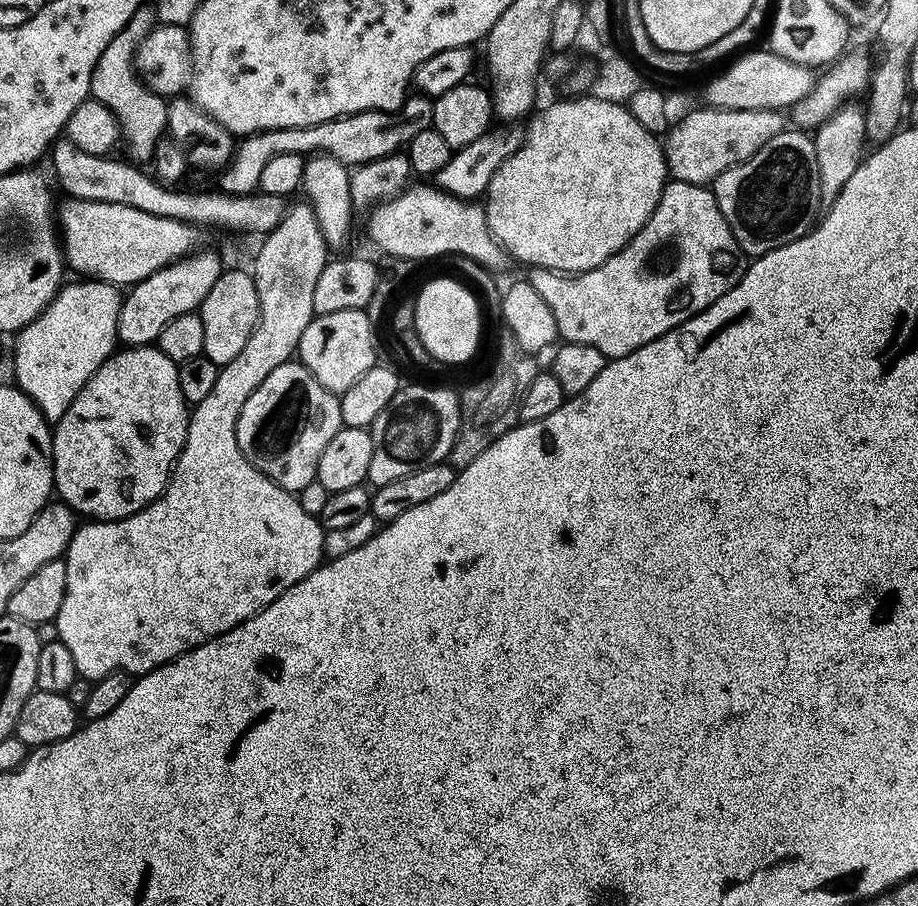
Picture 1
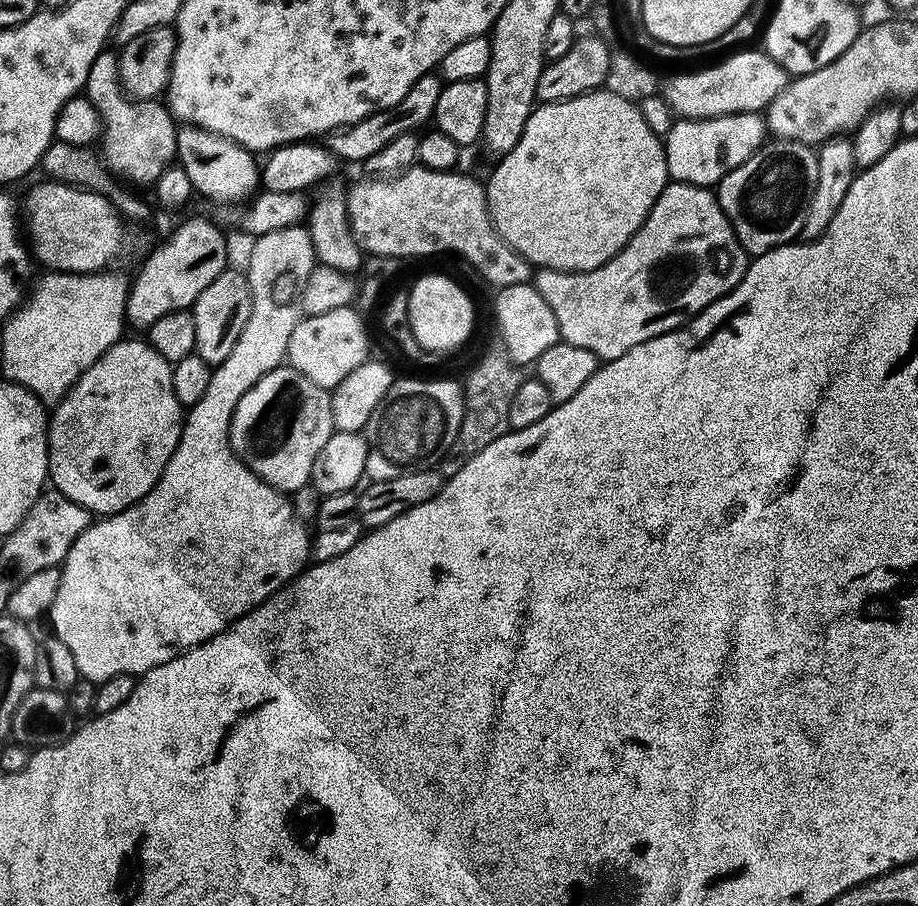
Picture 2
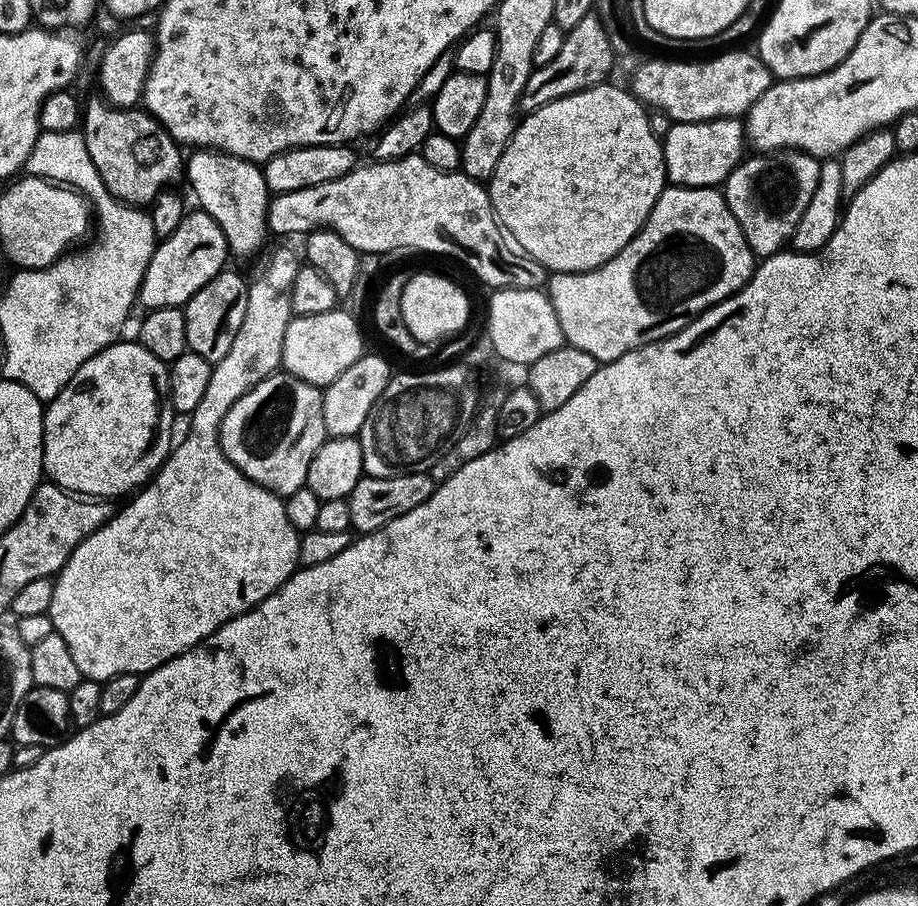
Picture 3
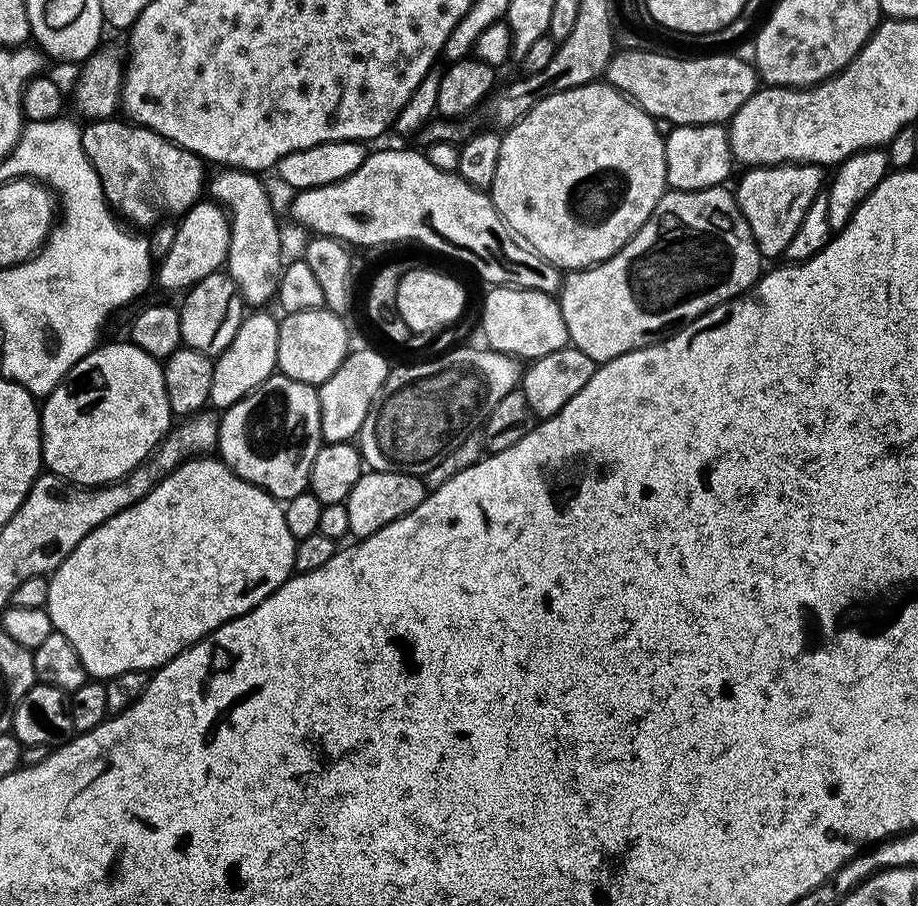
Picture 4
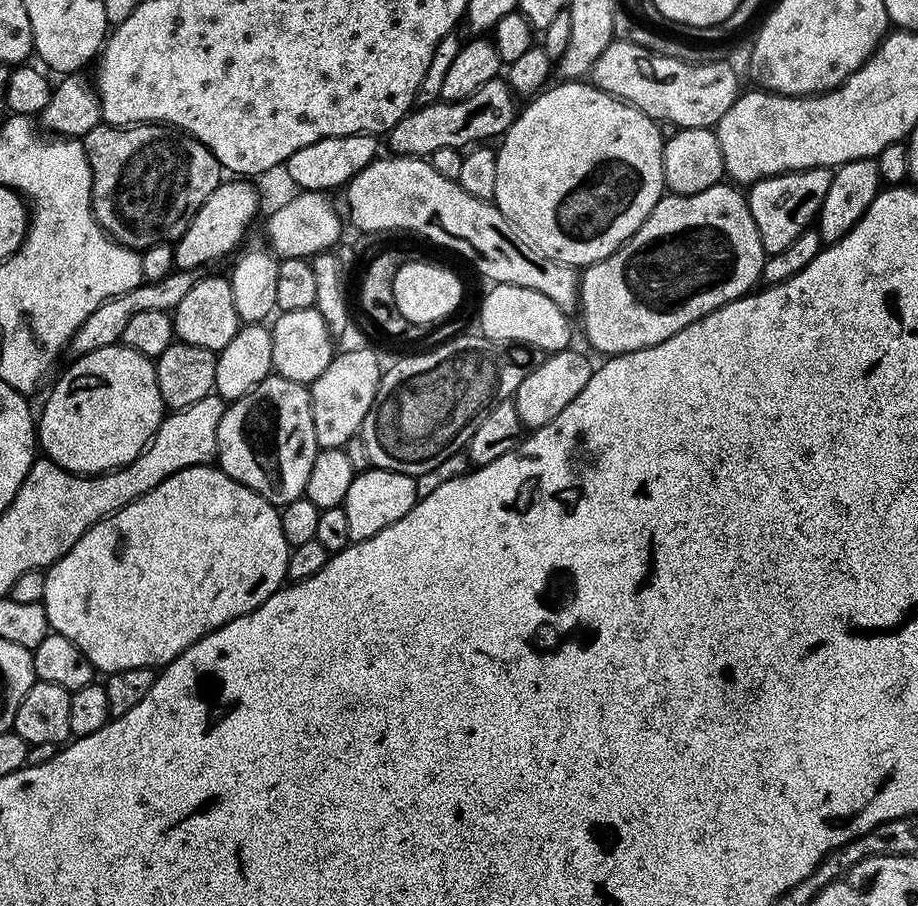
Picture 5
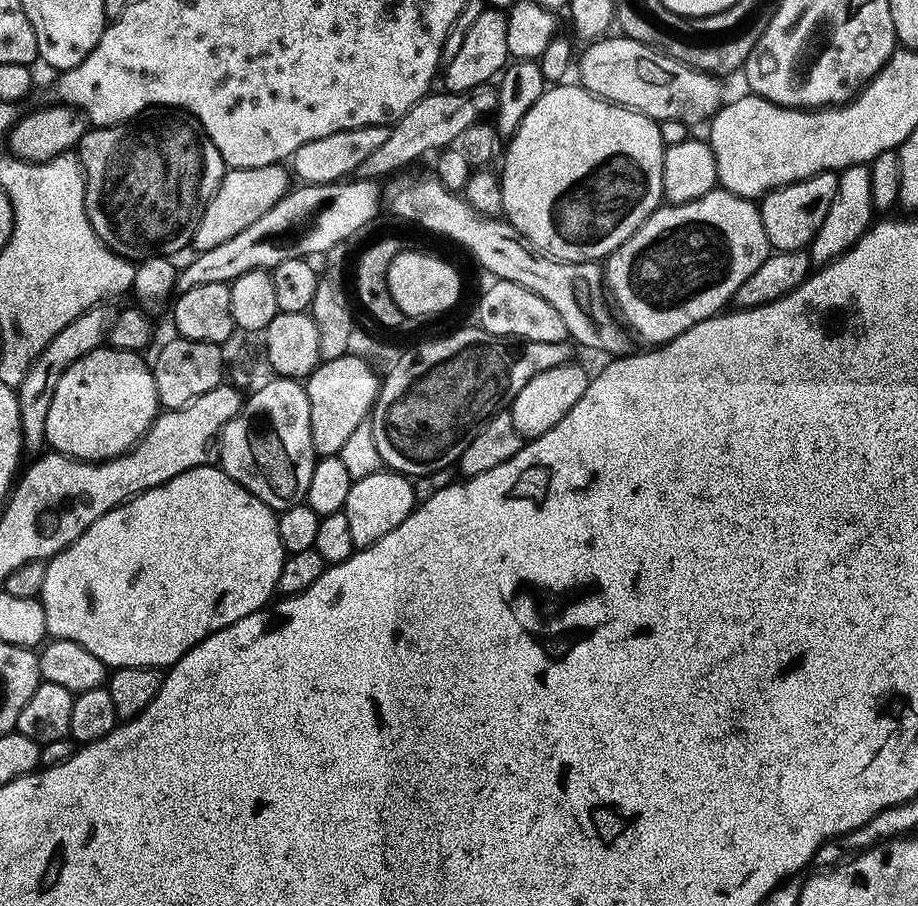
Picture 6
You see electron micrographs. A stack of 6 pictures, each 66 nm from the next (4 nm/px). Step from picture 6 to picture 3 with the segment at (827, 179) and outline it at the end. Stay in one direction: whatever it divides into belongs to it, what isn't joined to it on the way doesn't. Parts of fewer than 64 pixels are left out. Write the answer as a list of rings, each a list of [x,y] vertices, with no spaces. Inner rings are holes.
[[[780,148],[776,152],[752,154],[752,157],[742,159],[729,173],[728,179],[722,184],[722,191],[730,206],[730,214],[734,214],[734,218],[738,218],[738,226],[742,226],[742,234],[753,257],[772,256],[791,241],[794,226],[798,226],[798,221],[810,203],[810,197],[818,187],[820,165],[821,161],[815,156],[800,152],[796,148]]]

